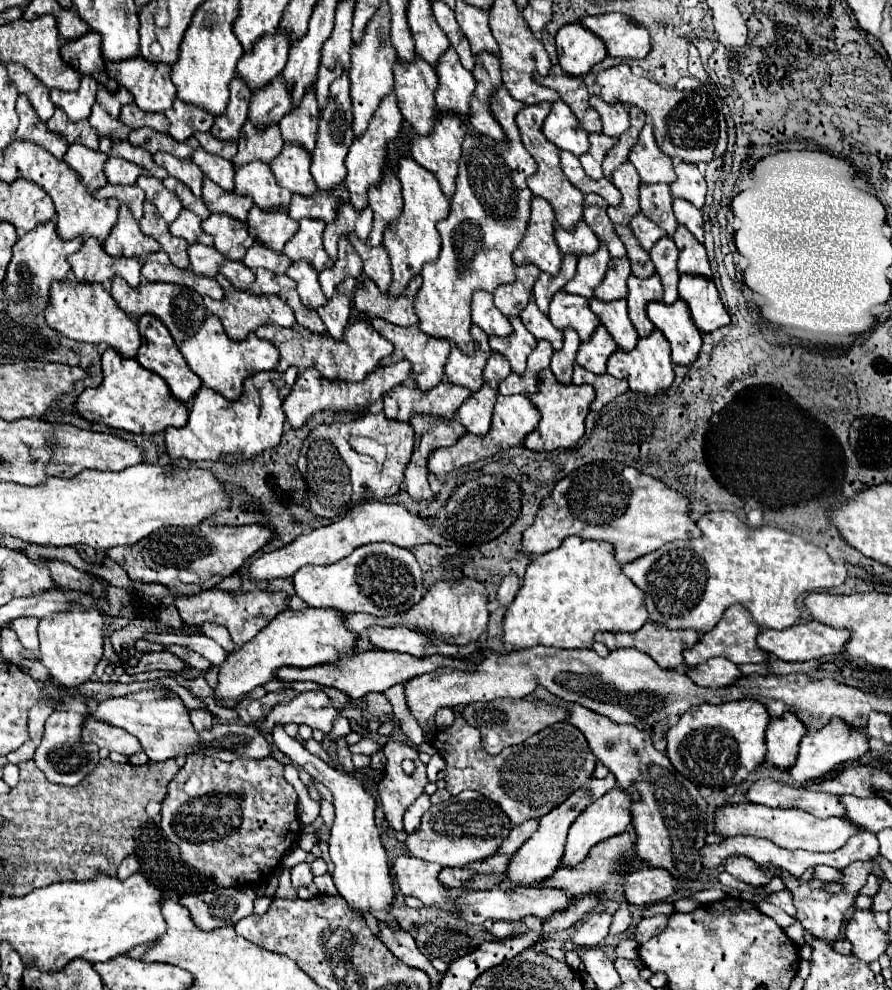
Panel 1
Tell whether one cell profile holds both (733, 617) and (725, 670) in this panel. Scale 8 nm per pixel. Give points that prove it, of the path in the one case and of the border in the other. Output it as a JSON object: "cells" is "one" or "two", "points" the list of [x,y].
{"cells":"two","points":[[684,667],[694,667],[705,662],[708,658],[715,657],[729,658],[737,665]]}

